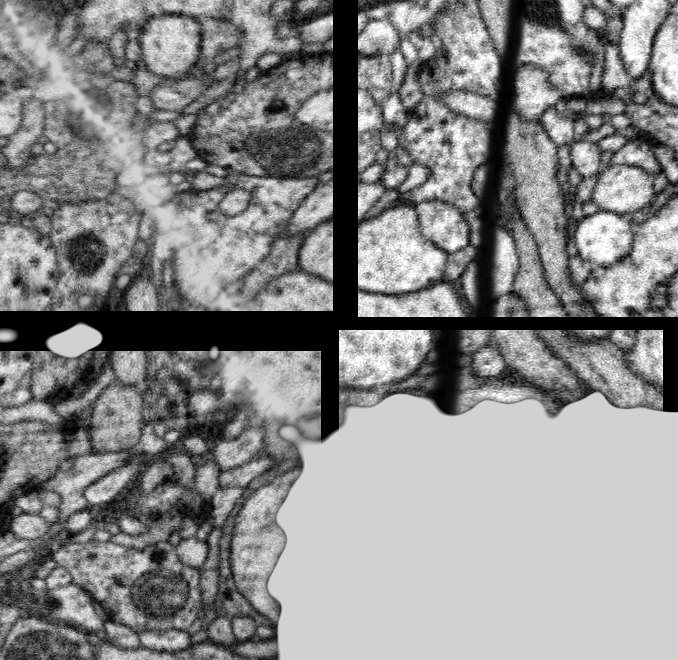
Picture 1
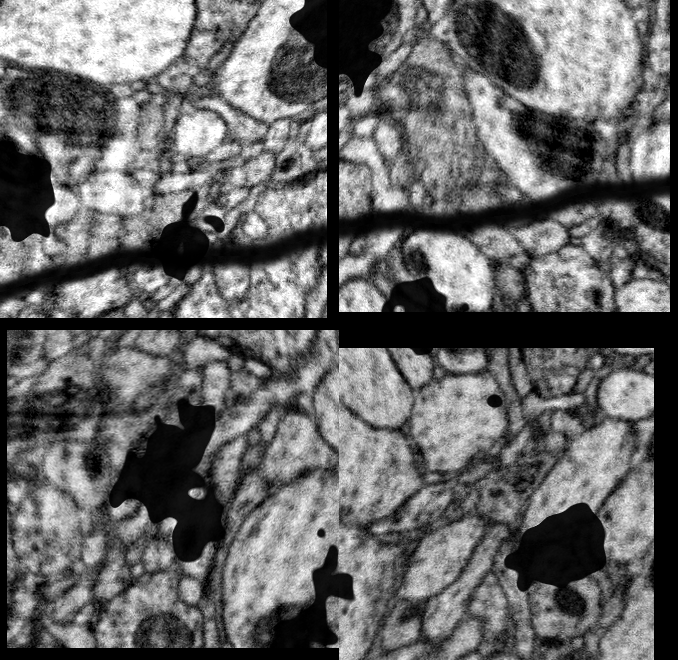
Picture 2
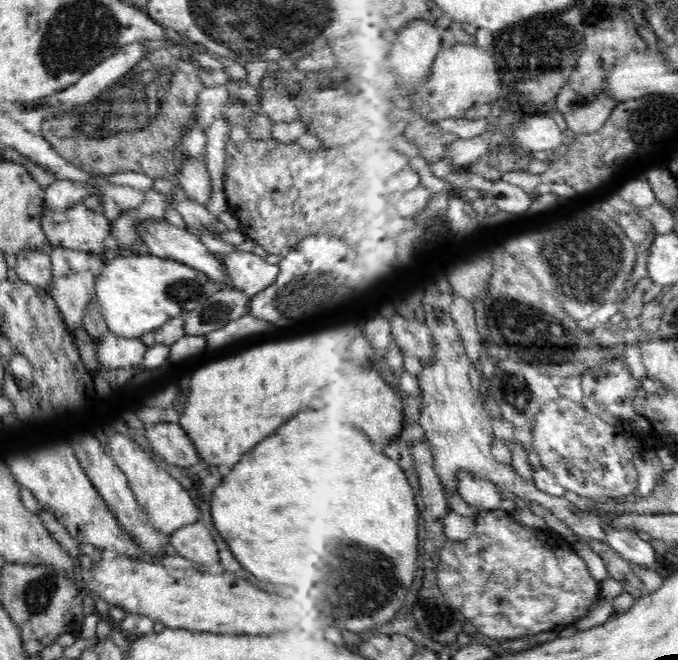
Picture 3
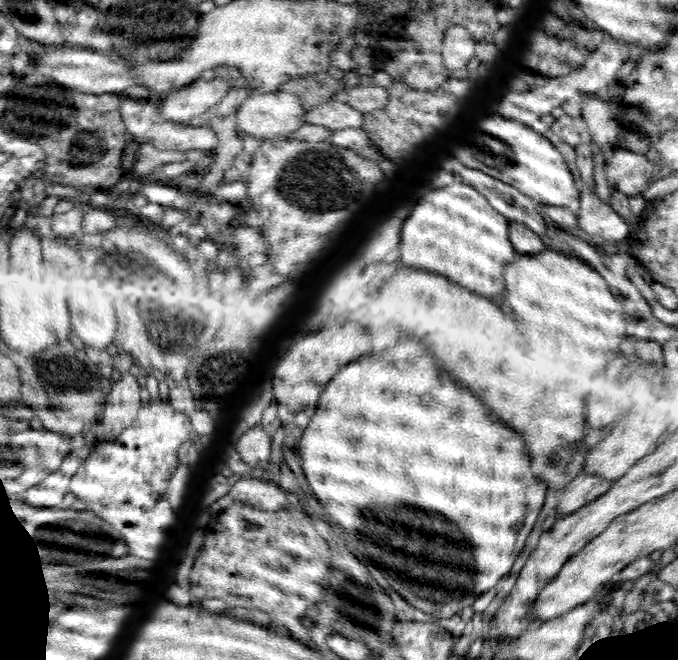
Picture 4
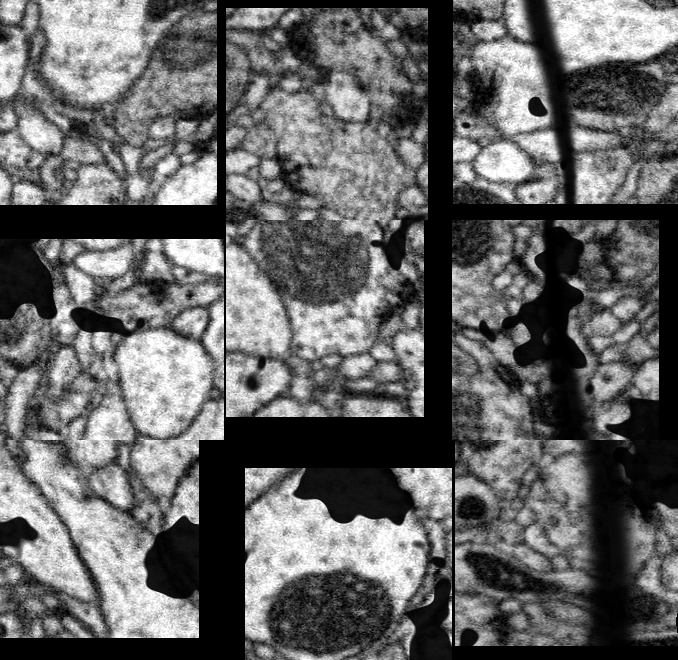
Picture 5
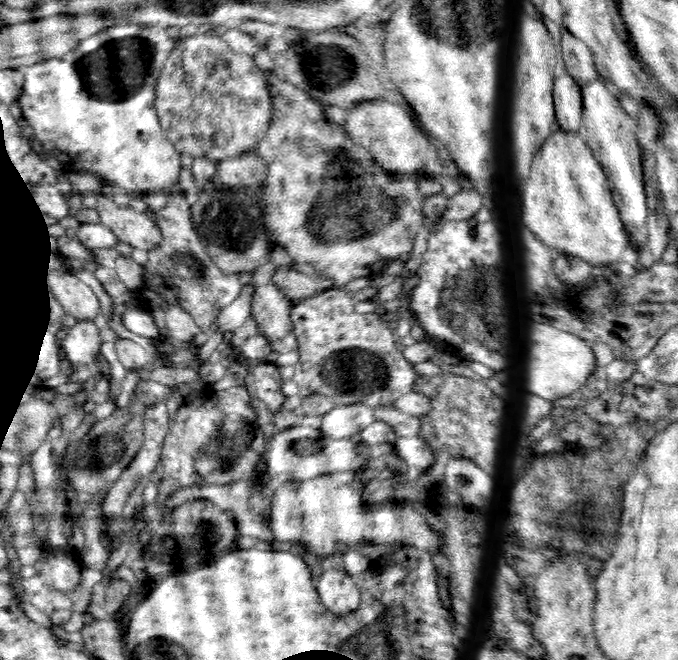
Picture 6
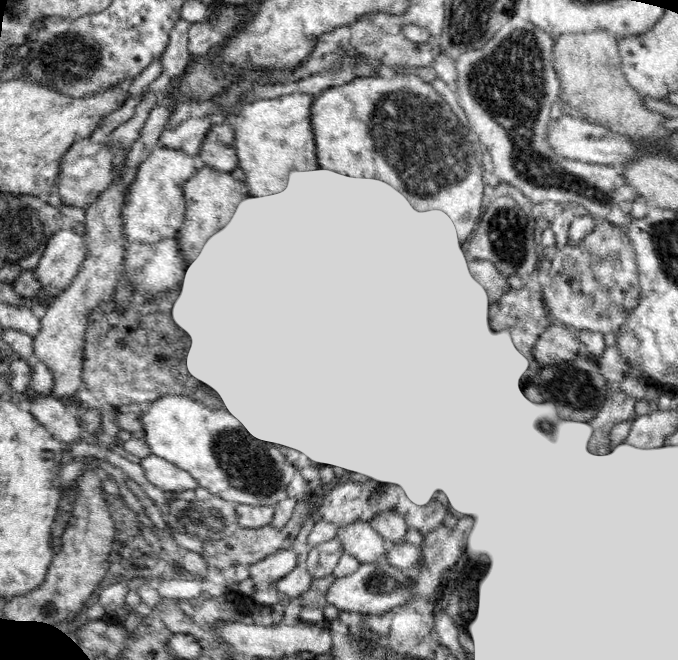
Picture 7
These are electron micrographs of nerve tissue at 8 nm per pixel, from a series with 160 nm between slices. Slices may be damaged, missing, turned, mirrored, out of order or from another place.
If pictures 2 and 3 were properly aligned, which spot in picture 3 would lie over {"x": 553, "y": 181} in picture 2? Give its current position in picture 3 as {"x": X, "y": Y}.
{"x": 23, "y": 139}

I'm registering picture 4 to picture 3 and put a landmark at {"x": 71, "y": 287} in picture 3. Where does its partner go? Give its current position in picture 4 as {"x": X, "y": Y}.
{"x": 604, "y": 180}

